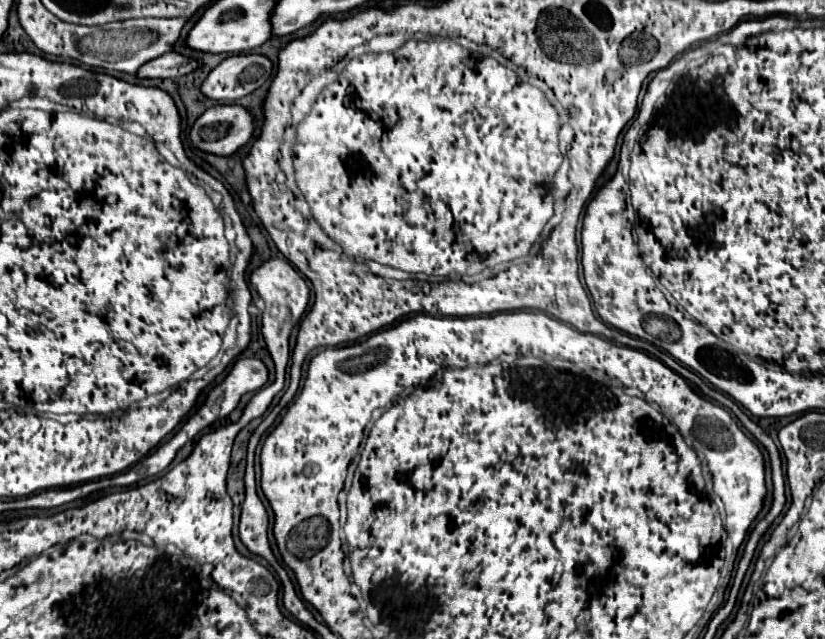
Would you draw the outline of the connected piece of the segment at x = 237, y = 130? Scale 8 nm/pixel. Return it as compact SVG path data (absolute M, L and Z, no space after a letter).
M243 105L209 107L191 127L195 147L215 155L231 155L255 133L255 117Z

